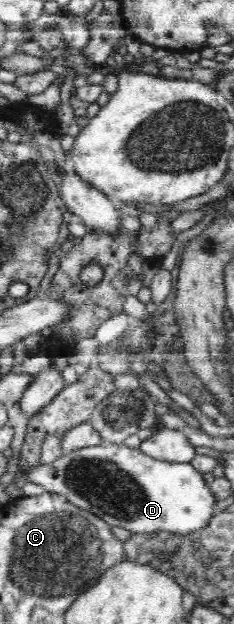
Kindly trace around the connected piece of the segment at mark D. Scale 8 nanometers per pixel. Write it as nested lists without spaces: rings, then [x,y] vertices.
[[[125,443],[92,447],[82,447],[80,450],[66,452],[54,463],[40,465],[32,470],[20,472],[18,477],[24,477],[30,483],[38,483],[47,491],[66,497],[78,508],[97,515],[101,521],[111,527],[122,527],[130,533],[170,531],[192,532],[204,528],[210,523],[214,514],[215,498],[208,483],[191,463],[169,463],[167,460],[153,459],[143,453],[141,448],[130,449]]]

